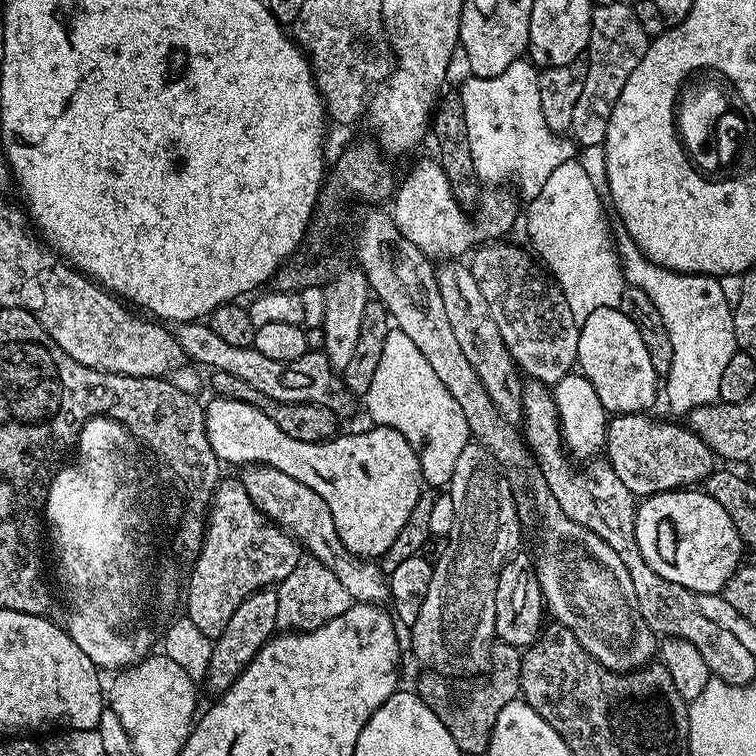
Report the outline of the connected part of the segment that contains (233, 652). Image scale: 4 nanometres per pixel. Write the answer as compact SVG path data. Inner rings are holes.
M267 586L249 593L236 610L230 614L230 622L226 622L226 630L215 637L212 645L212 657L206 669L206 682L209 683L216 694L227 692L232 683L240 677L245 665L256 656L256 651L262 644L267 643L269 637L277 629L278 598L276 588Z

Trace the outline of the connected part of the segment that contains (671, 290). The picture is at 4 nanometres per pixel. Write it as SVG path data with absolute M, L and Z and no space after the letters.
M625 230L615 233L614 247L616 255L620 257L620 269L624 272L625 281L631 287L646 290L646 298L654 302L654 310L662 314L666 334L670 334L672 365L668 373L672 376L672 400L667 407L671 411L688 414L695 409L715 405L720 399L722 373L726 371L730 358L738 351L732 321L733 308L726 302L726 294L722 294L720 280L715 276L701 276L694 272L676 272L673 268L656 264Z

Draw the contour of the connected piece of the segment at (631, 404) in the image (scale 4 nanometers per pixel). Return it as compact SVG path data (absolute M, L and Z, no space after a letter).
M603 308L602 310L594 310L594 314L590 314L590 318L586 318L580 324L580 333L578 334L578 354L576 355L579 375L582 375L590 382L594 388L598 398L601 399L601 404L608 414L619 414L622 412L638 412L641 414L647 413L648 408L652 408L656 404L656 390L658 394L658 384L656 388L656 380L658 373L654 370L654 362L650 362L650 353L646 350L645 344L642 342L642 334L638 334L638 326L634 326L634 322L626 314L622 314L619 308Z

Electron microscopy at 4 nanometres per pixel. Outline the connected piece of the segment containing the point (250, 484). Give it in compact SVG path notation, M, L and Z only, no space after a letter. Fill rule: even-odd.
M260 466L252 468L242 476L244 489L250 498L268 515L269 520L280 525L289 536L295 538L306 549L307 555L314 557L350 594L353 602L364 605L380 606L389 599L388 576L383 567L375 559L356 556L346 546L342 546L342 538L338 538L338 526L334 526L334 514L330 514L330 506L322 502L314 490L302 486L290 474L278 471L277 468Z

